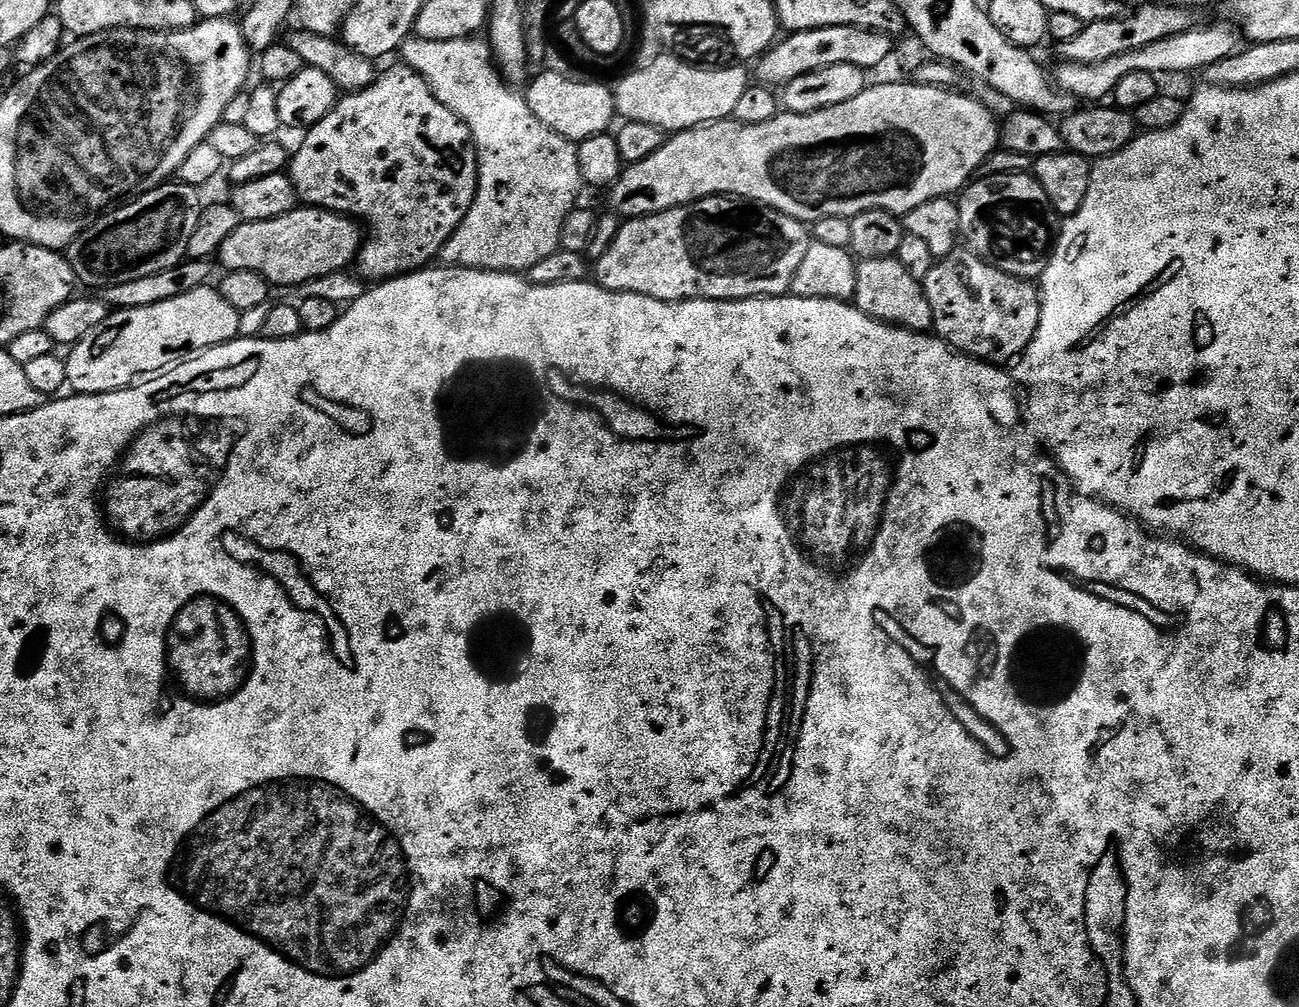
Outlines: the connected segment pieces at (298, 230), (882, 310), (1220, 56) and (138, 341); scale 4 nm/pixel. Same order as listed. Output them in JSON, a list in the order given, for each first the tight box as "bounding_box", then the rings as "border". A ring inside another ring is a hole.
[{"bounding_box":[218,206,362,286],"border":[[[298,206],[290,214],[273,220],[241,223],[240,228],[222,242],[218,260],[230,272],[254,270],[265,276],[273,286],[299,286],[345,271],[348,263],[357,259],[361,248],[362,228],[357,221],[335,212],[325,212],[323,208]]]},{"bounding_box":[854,256,933,334],"border":[[[895,256],[860,260],[856,265],[856,273],[858,274],[858,286],[856,287],[854,303],[858,310],[862,310],[862,314],[866,314],[883,324],[892,324],[895,328],[908,328],[911,332],[928,334],[933,331],[932,304],[928,300],[925,285],[921,281],[915,280]]]},{"bounding_box":[1054,23,1241,102],"border":[[[1223,23],[1208,24],[1205,28],[1198,26],[1182,34],[1174,34],[1170,38],[1150,42],[1150,46],[1142,46],[1130,54],[1107,59],[1106,62],[1097,64],[1057,63],[1056,76],[1054,72],[1055,87],[1061,88],[1063,92],[1069,92],[1080,102],[1104,102],[1111,97],[1118,82],[1122,82],[1122,78],[1126,78],[1126,74],[1134,74],[1138,70],[1157,78],[1163,77],[1163,72],[1203,73],[1204,69],[1214,66],[1214,62],[1222,62],[1227,56],[1236,55],[1241,47],[1241,33],[1231,23]]]},{"bounding_box":[66,286,240,396],"border":[[[205,286],[198,290],[190,290],[190,294],[178,294],[178,298],[170,298],[166,302],[158,302],[154,306],[138,306],[113,311],[86,338],[71,345],[66,356],[67,387],[73,393],[85,396],[97,396],[103,392],[117,392],[123,388],[131,388],[141,378],[152,378],[176,368],[179,364],[189,363],[193,358],[206,350],[226,346],[231,340],[240,336],[240,312],[222,298],[219,290]]]}]

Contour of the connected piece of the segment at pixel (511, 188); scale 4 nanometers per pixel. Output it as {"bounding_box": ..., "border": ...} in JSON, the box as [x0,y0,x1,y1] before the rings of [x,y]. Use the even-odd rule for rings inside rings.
{"bounding_box":[402,38,582,273],"border":[[[409,38],[404,42],[402,49],[403,56],[403,63],[407,67],[415,70],[427,82],[430,90],[434,94],[434,98],[438,98],[438,102],[442,102],[442,106],[446,106],[446,110],[453,112],[459,120],[466,122],[466,126],[470,130],[472,141],[476,147],[476,161],[480,167],[480,184],[476,187],[474,202],[470,206],[470,210],[466,214],[462,226],[458,226],[458,230],[446,242],[443,250],[440,251],[439,259],[445,265],[455,266],[457,268],[473,268],[474,270],[482,270],[483,272],[527,273],[529,268],[538,266],[538,262],[542,262],[542,258],[550,258],[550,254],[558,251],[560,248],[562,226],[566,222],[568,215],[572,213],[573,208],[577,207],[579,200],[576,199],[580,196],[582,181],[580,179],[580,171],[578,170],[576,144],[573,141],[562,138],[562,134],[554,134],[554,130],[550,130],[550,126],[546,126],[542,122],[538,122],[538,118],[534,118],[534,110],[530,110],[525,93],[517,90],[501,76],[500,69],[497,68],[496,61],[492,55],[492,45],[483,39],[473,38],[470,40],[451,40],[450,42],[430,42],[429,40],[419,38]]]}

